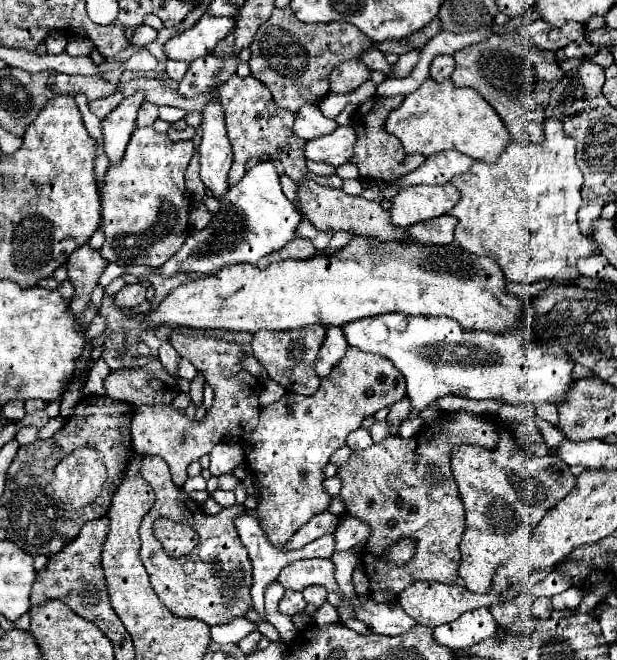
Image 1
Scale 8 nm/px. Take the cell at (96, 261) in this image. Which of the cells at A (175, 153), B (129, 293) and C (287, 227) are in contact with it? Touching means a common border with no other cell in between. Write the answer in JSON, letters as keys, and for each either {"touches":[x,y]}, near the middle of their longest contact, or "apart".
{"A":{"touches":[102,256]},"B":"apart","C":{"touches":[102,273]}}

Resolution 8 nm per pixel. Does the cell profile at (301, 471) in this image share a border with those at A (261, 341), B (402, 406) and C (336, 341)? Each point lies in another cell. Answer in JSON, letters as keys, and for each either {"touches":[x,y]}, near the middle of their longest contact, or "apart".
{"A":{"touches":[304,394]},"B":{"touches":[397,399]},"C":{"touches":[336,364]}}

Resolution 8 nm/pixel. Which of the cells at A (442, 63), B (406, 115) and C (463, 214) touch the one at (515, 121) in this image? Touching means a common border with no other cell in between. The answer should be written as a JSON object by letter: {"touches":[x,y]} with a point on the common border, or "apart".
{"A":{"touches":[454,66]},"B":{"touches":[482,97]},"C":{"touches":[530,142]}}

